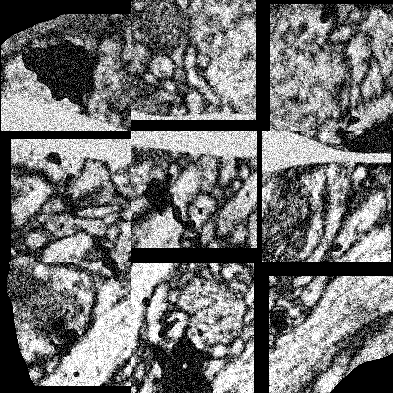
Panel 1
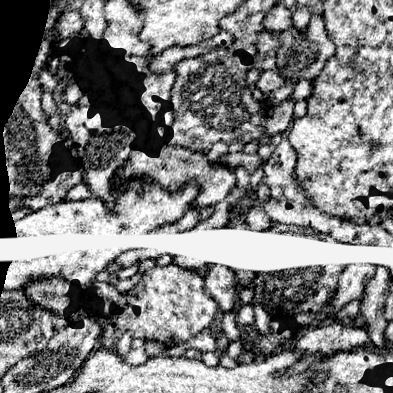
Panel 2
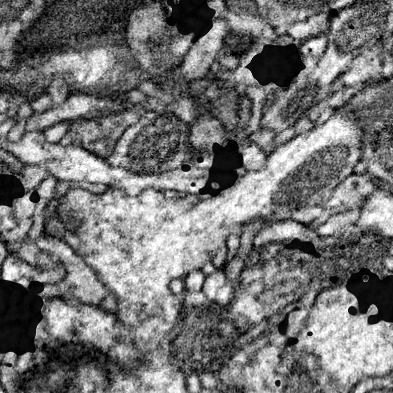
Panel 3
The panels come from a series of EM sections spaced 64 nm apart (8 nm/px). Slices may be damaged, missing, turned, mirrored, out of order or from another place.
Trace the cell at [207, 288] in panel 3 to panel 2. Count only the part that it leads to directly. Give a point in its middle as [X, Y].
[270, 79]

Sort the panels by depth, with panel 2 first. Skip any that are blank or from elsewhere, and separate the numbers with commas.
2, 1, 3

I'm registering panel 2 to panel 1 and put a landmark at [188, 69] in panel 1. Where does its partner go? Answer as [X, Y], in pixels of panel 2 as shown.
[283, 105]

